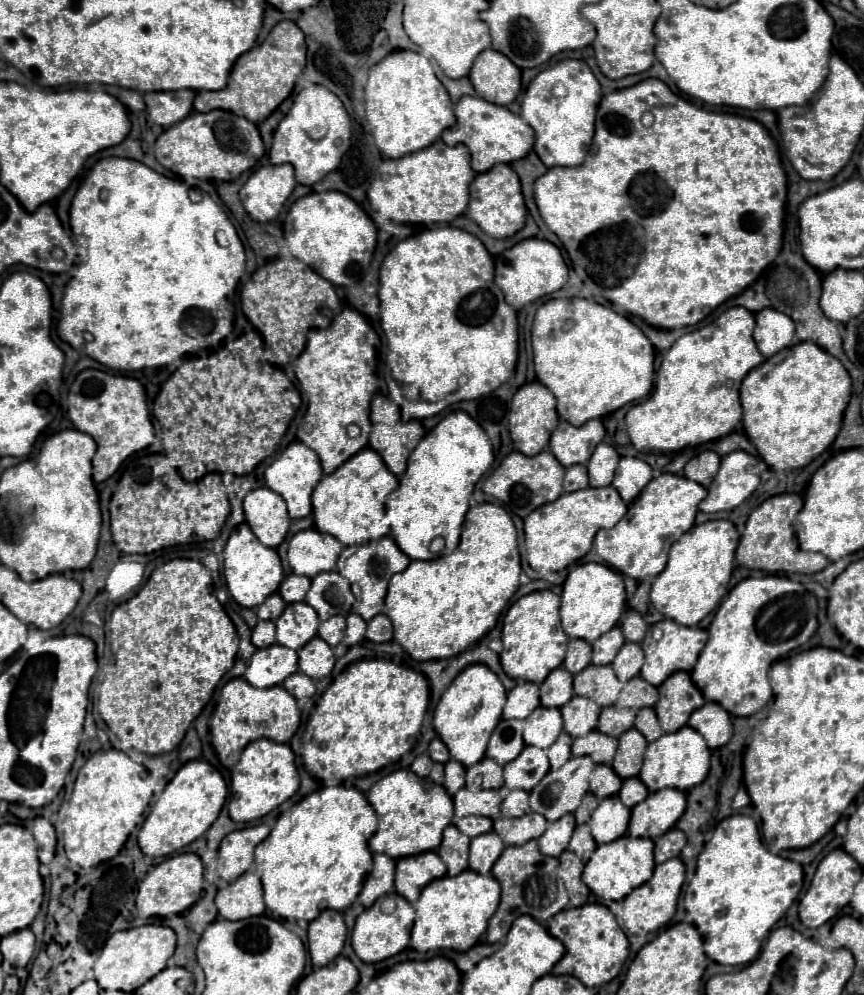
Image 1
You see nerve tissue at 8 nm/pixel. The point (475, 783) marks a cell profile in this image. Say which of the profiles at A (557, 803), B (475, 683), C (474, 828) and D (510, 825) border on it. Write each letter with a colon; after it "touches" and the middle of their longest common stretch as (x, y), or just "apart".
A: apart
B: touches (475, 763)
C: apart
D: apart

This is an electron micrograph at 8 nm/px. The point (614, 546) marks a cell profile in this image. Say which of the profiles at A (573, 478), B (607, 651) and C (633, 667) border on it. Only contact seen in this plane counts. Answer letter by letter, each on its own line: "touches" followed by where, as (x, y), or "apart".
A: apart
B: apart
C: apart

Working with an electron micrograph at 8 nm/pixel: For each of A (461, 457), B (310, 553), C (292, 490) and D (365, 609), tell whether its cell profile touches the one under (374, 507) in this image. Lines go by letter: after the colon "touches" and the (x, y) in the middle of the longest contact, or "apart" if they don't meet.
A: touches (385, 506)
B: touches (329, 534)
C: touches (311, 494)
D: touches (366, 542)

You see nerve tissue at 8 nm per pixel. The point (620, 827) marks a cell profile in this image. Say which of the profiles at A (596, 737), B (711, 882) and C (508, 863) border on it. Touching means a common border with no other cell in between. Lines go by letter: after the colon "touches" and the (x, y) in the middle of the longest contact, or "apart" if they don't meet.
A: apart
B: apart
C: apart

